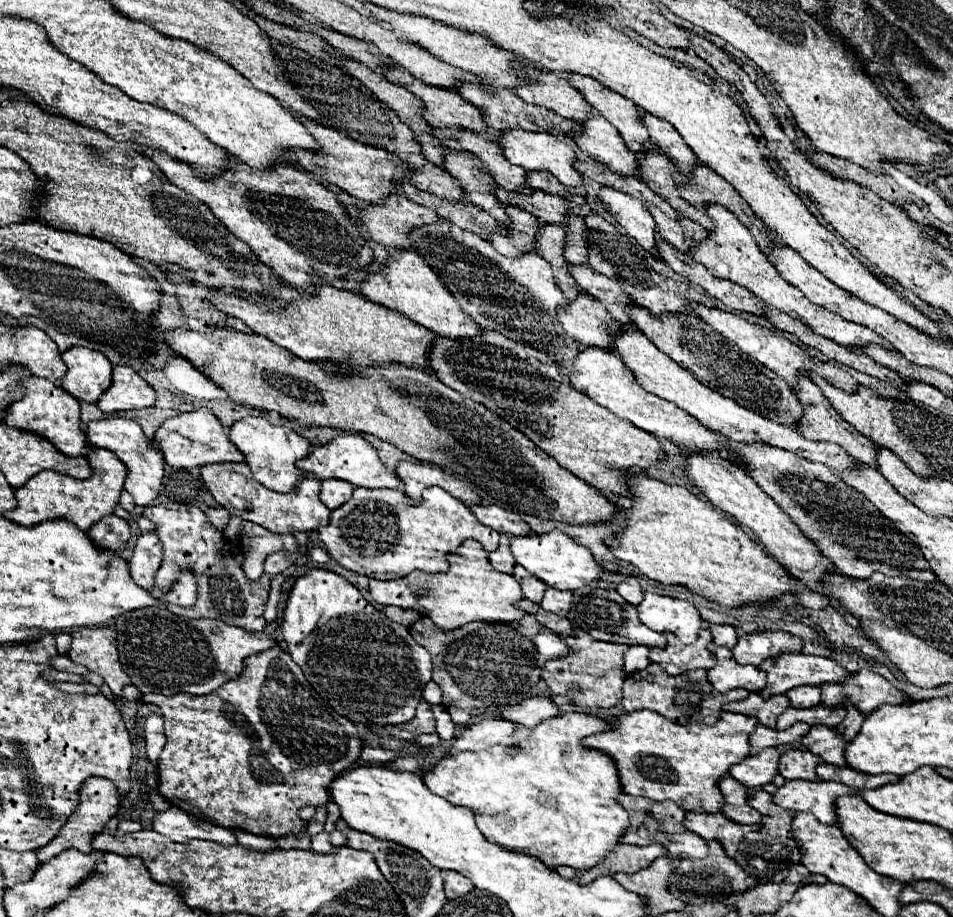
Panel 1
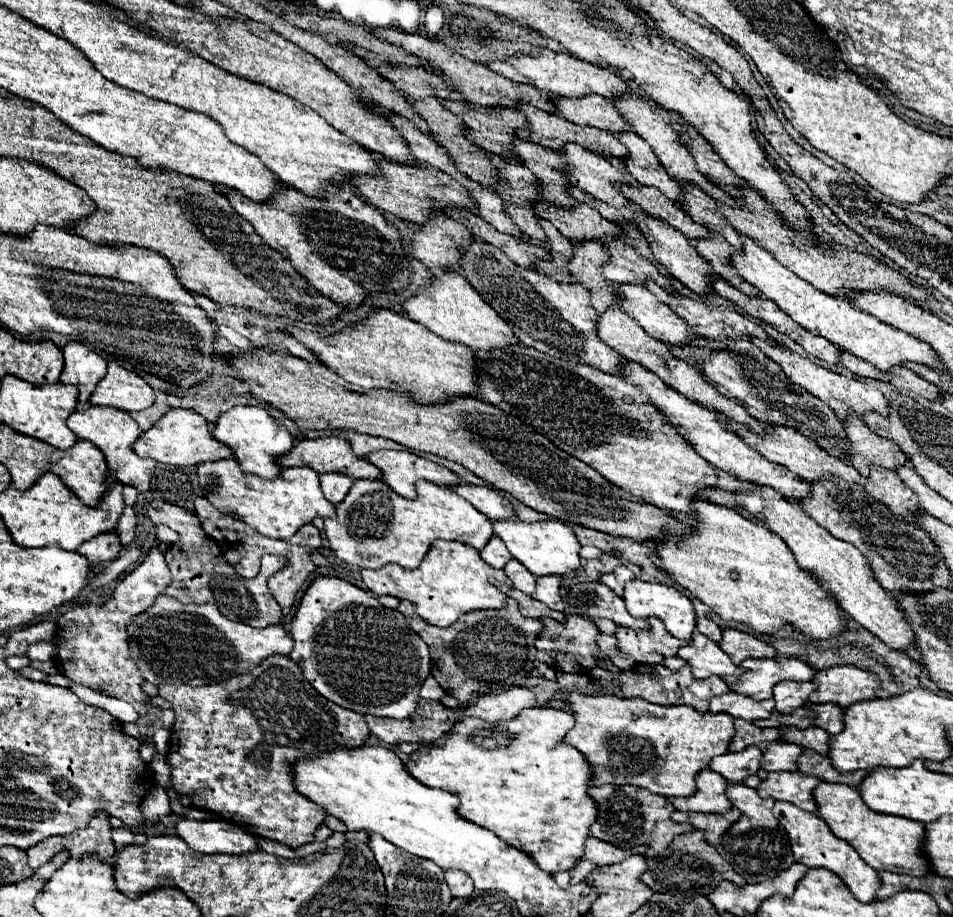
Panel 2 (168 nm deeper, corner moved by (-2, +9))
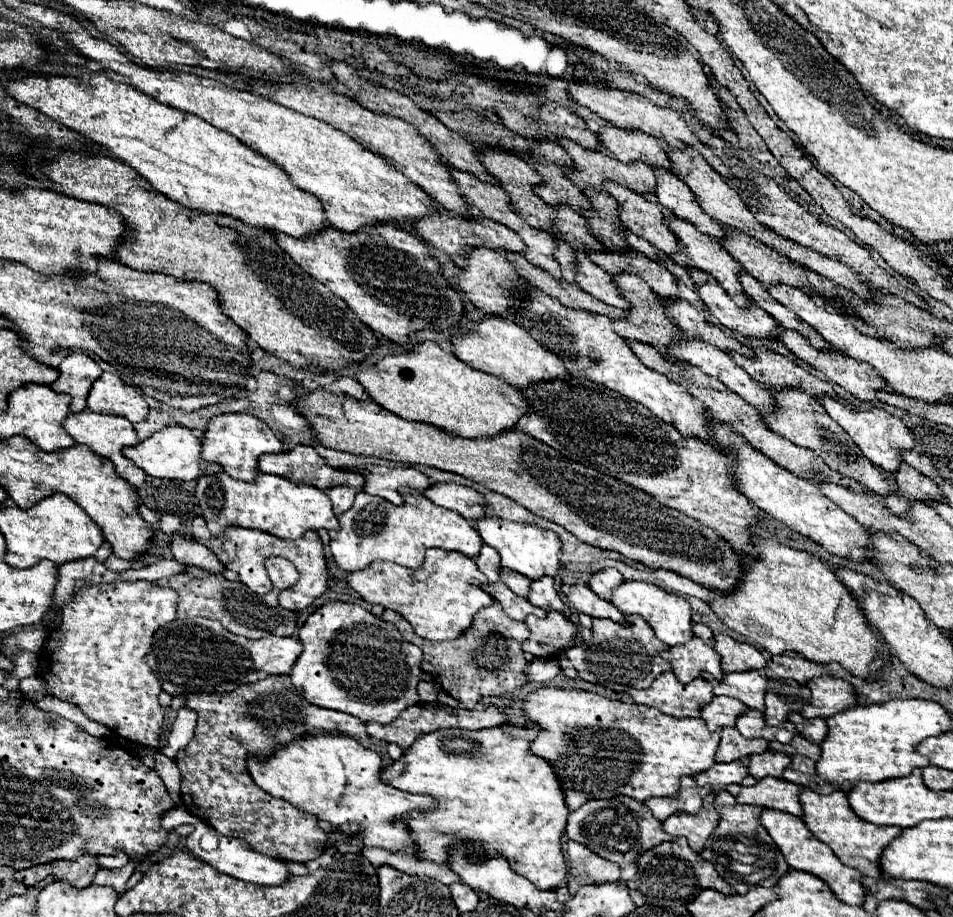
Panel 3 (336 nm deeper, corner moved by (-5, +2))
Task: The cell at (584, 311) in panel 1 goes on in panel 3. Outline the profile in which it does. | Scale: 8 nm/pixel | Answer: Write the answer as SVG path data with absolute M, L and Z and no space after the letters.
M627 340L627 344L629 344L631 352L633 352L647 368L651 368L651 370L663 374L667 380L671 380L671 382L683 386L693 398L697 398L697 400L701 400L701 402L705 404L707 412L709 412L715 420L733 426L735 432L741 434L741 436L745 436L745 440L747 440L755 450L763 452L767 458L771 458L771 460L777 462L779 466L783 466L783 468L787 468L789 472L799 474L799 476L803 476L803 478L815 478L815 480L827 480L827 482L847 484L849 488L859 488L859 492L867 490L867 488L859 486L855 480L847 480L847 478L839 476L835 470L831 470L831 468L829 468L815 452L811 452L809 448L801 448L801 446L793 444L791 440L787 440L787 438L783 438L783 436L771 432L771 430L763 424L763 420L761 420L761 416L759 416L759 410L757 410L755 406L747 404L741 396L737 396L735 392L731 392L731 390L729 390L725 384L721 384L719 380L709 378L707 374L699 372L699 368L695 368L695 366L691 366L691 364L685 366L685 364L677 364L677 362L665 360L665 358L661 356L661 352L659 352L657 348L653 348L651 344L637 342L637 340Z

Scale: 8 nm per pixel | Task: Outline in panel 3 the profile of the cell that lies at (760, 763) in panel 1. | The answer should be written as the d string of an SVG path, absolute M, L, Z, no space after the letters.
M735 760L735 762L729 762L729 764L719 762L713 768L697 774L695 782L699 786L711 784L715 790L721 790L721 788L725 788L729 784L739 784L747 774L749 774L749 768L741 760Z

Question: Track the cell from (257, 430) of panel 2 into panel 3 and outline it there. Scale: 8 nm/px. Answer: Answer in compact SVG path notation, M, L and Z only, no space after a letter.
M219 414L211 418L211 424L205 432L203 440L203 460L219 462L223 470L243 482L253 482L259 476L259 458L263 454L285 452L283 442L273 434L267 422L251 416L251 414Z

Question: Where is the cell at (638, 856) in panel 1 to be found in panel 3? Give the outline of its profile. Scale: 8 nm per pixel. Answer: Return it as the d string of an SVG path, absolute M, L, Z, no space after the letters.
M567 842L567 866L569 866L569 882L567 888L571 894L577 892L579 886L597 884L597 882L617 882L617 864L609 862L587 846L579 842Z

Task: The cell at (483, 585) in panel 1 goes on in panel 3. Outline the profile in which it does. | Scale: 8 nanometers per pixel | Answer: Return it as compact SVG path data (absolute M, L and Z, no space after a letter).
M441 548L427 550L425 564L419 570L411 570L393 562L375 562L365 570L351 572L347 576L353 590L361 594L369 604L381 604L399 612L409 620L415 634L427 640L451 640L471 626L475 612L483 606L491 606L495 600L473 584L473 580L487 580L475 564L475 560Z

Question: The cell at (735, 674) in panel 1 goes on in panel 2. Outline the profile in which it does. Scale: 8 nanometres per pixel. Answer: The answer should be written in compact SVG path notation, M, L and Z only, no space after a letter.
M694 631L692 639L688 645L680 647L676 657L684 659L690 669L692 675L696 679L706 679L710 675L740 675L744 673L742 667L734 665L730 661L730 657L718 647L718 643L710 641L706 635Z

